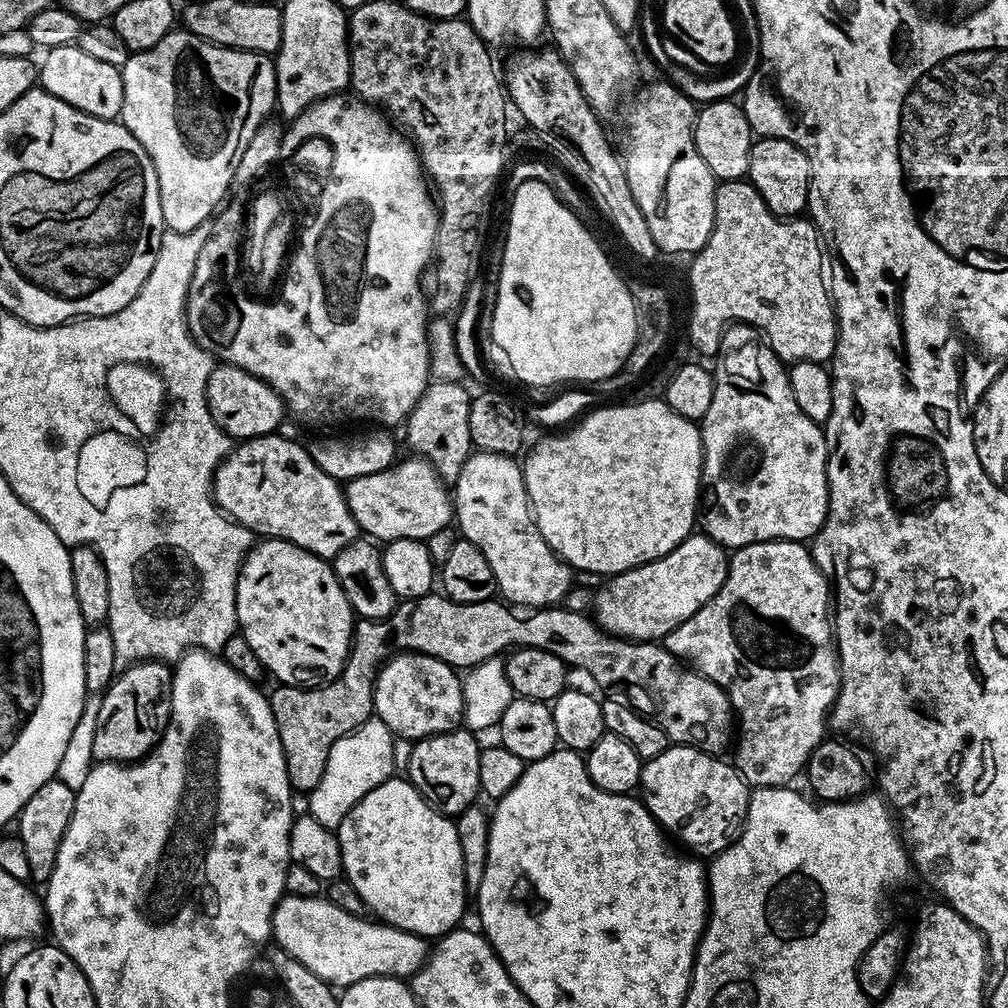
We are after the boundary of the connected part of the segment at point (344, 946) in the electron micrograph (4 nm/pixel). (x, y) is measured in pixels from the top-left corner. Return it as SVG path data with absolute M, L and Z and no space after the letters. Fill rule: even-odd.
M323 895L280 897L272 915L271 939L275 947L292 956L306 970L314 970L333 986L347 986L362 982L371 976L394 976L410 978L428 959L430 944L423 936L415 936L401 928L377 922L363 915L355 916L342 906L334 906Z

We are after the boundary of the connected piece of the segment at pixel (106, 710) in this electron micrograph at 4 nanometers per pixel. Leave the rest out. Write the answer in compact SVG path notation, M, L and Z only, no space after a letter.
M141 660L123 669L100 696L92 759L101 764L134 764L156 747L172 715L173 669L163 660Z

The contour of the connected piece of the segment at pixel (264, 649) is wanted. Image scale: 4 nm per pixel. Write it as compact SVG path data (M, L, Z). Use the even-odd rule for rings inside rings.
M261 539L244 557L244 565L240 567L238 582L236 583L236 623L242 636L244 632L244 640L248 643L249 650L264 663L265 670L276 679L276 682L290 688L318 688L322 684L329 684L344 668L344 664L348 660L348 651L352 649L354 613L342 586L339 584L339 578L336 577L333 565L320 556L315 556L298 546L294 546L288 540Z

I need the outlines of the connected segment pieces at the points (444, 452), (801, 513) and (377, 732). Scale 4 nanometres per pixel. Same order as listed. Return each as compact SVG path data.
M437 380L418 398L414 410L403 425L404 440L413 448L415 455L425 460L440 475L445 485L455 485L462 466L466 466L474 449L470 438L470 406L472 396L463 383L455 380Z
M733 323L721 335L720 351L714 367L714 394L710 398L710 410L706 410L704 419L699 425L700 440L704 443L704 461L700 467L700 483L702 485L702 511L698 520L704 528L703 535L709 536L716 544L723 544L725 549L735 550L763 540L798 540L811 541L812 537L824 524L828 517L828 443L824 437L824 429L814 423L802 410L798 410L798 402L794 402L794 394L790 390L788 368L779 360L774 350L766 343L763 335L751 324Z
M375 714L350 734L338 738L338 742L330 746L330 758L326 758L326 770L322 770L322 779L312 792L307 793L307 815L318 818L322 826L339 829L346 814L350 814L350 810L354 810L354 806L358 806L358 802L370 794L370 790L393 779L396 768L393 743L392 731Z

